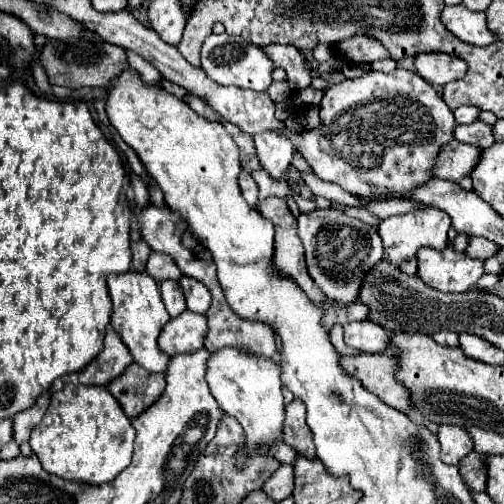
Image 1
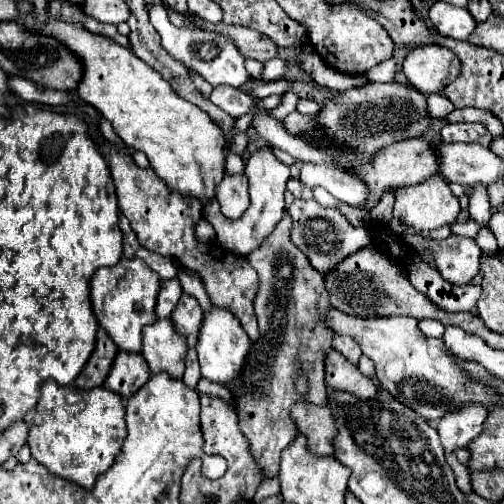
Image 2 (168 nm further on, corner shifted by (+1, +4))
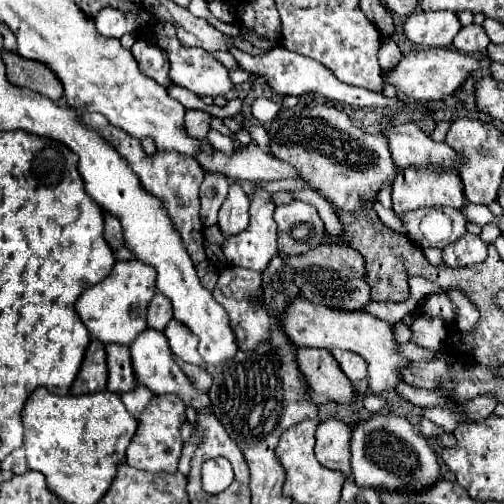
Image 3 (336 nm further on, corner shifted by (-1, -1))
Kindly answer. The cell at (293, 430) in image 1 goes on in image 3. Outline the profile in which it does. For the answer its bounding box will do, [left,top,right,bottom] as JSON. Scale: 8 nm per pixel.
[316,418,352,476]

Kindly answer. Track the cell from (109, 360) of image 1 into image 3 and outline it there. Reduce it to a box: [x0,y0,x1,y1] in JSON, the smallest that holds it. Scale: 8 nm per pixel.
[70,340,108,396]

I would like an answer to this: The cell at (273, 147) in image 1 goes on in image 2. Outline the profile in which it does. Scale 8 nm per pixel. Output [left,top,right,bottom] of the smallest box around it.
[206,147,290,255]

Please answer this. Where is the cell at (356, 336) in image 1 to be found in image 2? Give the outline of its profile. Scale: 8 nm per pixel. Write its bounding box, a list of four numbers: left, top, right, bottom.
[334,335,360,363]

